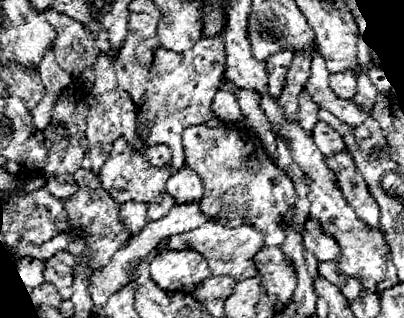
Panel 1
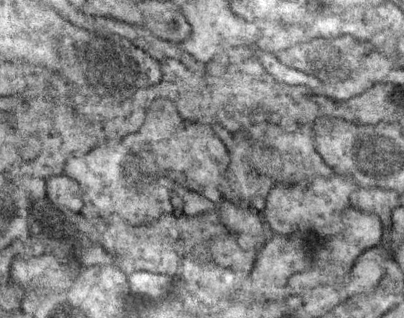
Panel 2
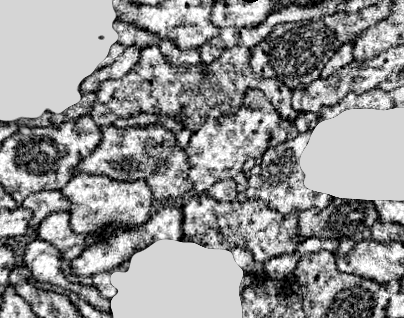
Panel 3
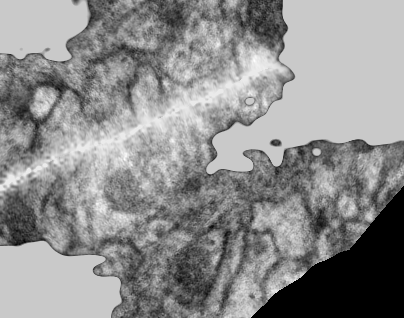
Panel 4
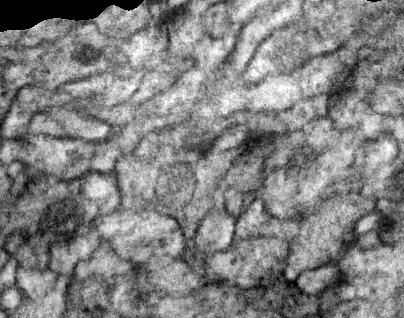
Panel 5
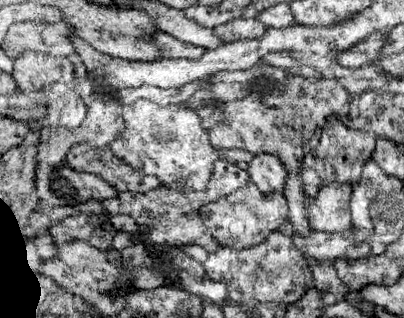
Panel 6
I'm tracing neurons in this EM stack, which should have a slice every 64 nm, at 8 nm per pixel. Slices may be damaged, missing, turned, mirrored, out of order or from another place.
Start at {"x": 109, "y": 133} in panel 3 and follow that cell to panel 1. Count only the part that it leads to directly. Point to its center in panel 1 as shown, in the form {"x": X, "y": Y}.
{"x": 240, "y": 186}

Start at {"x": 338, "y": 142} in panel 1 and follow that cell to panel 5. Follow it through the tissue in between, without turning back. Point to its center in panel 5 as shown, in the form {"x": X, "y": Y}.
{"x": 153, "y": 84}

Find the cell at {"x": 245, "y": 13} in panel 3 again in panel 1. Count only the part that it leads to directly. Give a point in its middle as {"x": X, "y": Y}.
{"x": 342, "y": 85}

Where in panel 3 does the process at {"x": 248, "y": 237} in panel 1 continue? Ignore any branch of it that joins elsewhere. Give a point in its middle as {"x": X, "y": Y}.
{"x": 98, "y": 206}

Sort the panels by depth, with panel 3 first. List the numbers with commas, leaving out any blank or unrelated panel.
3, 2, 4, 5, 6, 1

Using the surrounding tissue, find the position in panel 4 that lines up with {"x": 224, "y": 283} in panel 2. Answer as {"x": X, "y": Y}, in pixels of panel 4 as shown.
{"x": 81, "y": 53}

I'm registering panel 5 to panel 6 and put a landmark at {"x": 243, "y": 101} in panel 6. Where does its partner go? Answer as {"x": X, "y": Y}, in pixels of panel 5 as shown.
{"x": 221, "y": 150}

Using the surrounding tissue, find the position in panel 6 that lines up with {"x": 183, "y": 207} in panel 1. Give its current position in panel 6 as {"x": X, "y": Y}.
{"x": 281, "y": 174}

